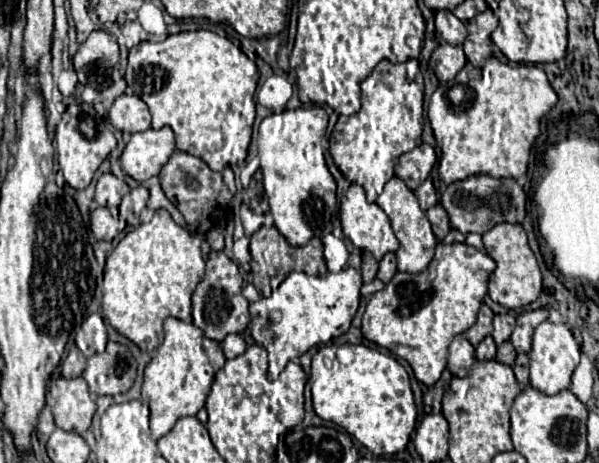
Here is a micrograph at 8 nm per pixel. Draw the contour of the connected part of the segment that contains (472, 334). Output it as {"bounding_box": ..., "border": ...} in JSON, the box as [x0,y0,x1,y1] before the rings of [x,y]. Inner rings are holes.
{"bounding_box":[464,304,494,346],"border":[[[484,304],[482,310],[480,310],[480,314],[478,314],[476,324],[464,332],[464,336],[470,340],[470,344],[476,346],[476,344],[482,342],[488,334],[492,334],[492,316],[494,316],[492,310]]]}

